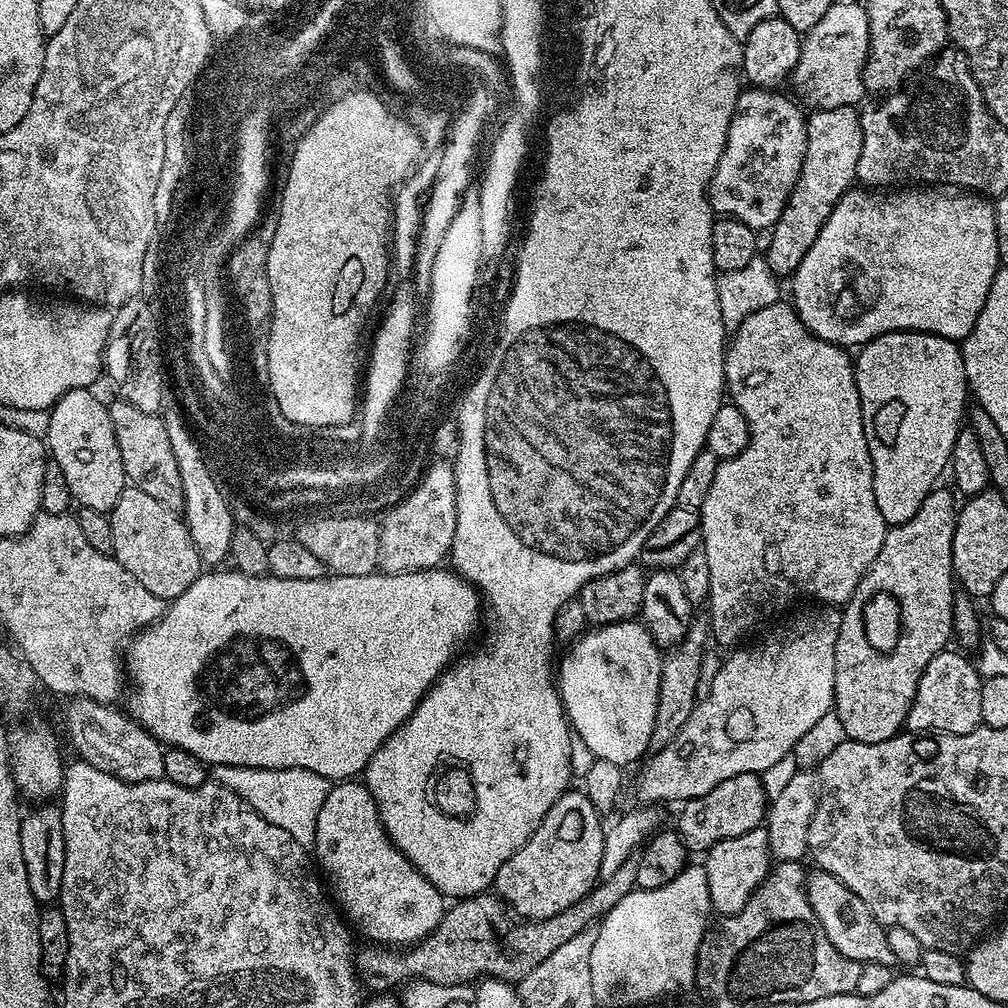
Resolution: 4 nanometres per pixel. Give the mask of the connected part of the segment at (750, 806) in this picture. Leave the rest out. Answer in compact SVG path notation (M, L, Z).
M755 772L750 774L734 774L734 778L726 778L726 782L718 782L714 790L702 794L693 800L683 801L680 812L680 821L674 824L675 831L679 832L682 842L688 847L689 853L707 853L718 842L726 842L726 838L738 838L738 834L746 834L746 830L754 830L765 823L768 815L770 797L764 789L764 781Z

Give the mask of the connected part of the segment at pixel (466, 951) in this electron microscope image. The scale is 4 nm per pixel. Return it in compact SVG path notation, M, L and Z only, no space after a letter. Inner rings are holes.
M633 854L622 862L622 867L610 878L600 880L591 893L584 899L574 902L566 910L554 914L545 920L523 920L517 918L510 911L507 904L495 894L481 894L479 896L466 896L455 901L456 904L447 909L443 918L438 922L438 926L429 936L411 945L401 956L395 956L393 949L388 946L368 946L368 956L358 956L358 968L372 968L374 970L374 990L377 993L384 994L395 986L399 980L417 981L429 980L435 984L463 984L479 981L481 978L491 978L493 980L506 980L509 982L519 982L538 966L538 962L543 962L545 958L550 958L558 946L565 942L570 942L570 938L575 938L577 934L582 934L582 930L593 927L601 917L610 913L618 902L622 901L626 895L637 889L636 879L638 878L639 855Z

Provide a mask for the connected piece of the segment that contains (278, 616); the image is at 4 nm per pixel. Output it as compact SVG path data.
M447 567L427 568L421 572L371 572L365 576L337 576L335 574L326 574L322 578L278 578L271 574L263 576L251 576L245 572L229 570L229 572L220 572L224 570L204 570L195 582L188 587L177 600L171 601L165 607L163 616L159 620L155 620L153 624L147 628L141 628L135 636L132 637L126 649L126 676L129 681L136 683L136 693L132 697L127 697L131 715L140 721L140 725L149 734L160 741L161 744L168 748L181 748L182 750L190 750L190 754L194 754L198 759L203 760L209 766L217 764L225 764L226 766L250 766L251 768L305 768L306 770L314 770L314 774L324 776L329 782L343 782L359 777L363 773L364 768L370 762L370 758L380 749L382 742L386 742L386 738L390 738L390 734L394 734L394 730L398 730L408 721L413 710L418 706L418 702L430 690L433 682L442 675L445 668L457 659L458 653L465 647L464 643L472 636L472 631L476 628L476 623L482 620L482 597L476 591L473 584L468 583L459 572L449 570Z

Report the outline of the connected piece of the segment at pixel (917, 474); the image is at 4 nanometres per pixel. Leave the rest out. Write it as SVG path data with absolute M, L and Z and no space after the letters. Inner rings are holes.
M884 332L876 336L869 344L863 345L855 353L854 367L856 370L856 385L858 386L858 398L862 406L862 422L866 430L866 442L870 446L870 458L874 470L874 498L878 502L878 510L882 510L882 518L889 526L895 526L902 522L910 522L914 514L918 514L918 506L926 502L926 494L937 487L940 475L945 475L952 459L954 450L954 438L958 438L960 429L966 420L966 409L970 404L970 389L966 378L966 366L964 365L964 353L961 345L955 340L947 340L941 336L935 336L929 332Z

